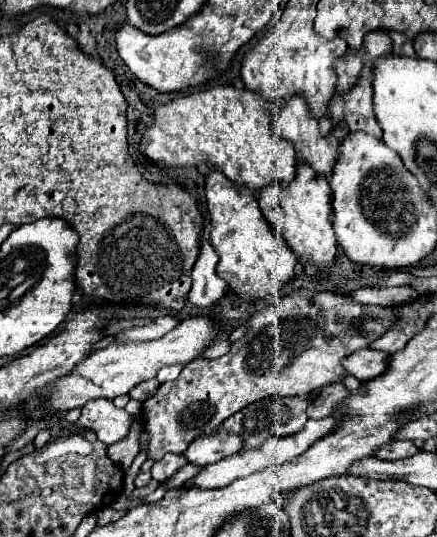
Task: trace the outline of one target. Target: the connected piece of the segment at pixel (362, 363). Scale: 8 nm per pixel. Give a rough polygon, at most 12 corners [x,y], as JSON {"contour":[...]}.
{"contour":[[362,349],[344,357],[344,369],[370,381],[386,369],[388,353]]}

